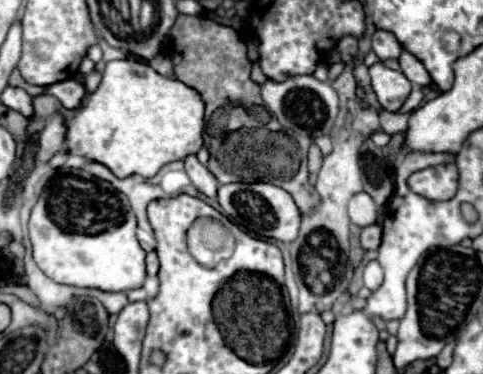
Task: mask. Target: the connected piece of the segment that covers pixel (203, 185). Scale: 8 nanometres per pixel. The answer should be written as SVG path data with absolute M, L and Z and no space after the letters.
M187 155L183 161L185 161L185 173L189 175L191 183L193 183L201 193L205 193L207 197L215 197L215 195L217 195L217 187L219 187L215 175L209 173L207 167L199 163L197 155Z

